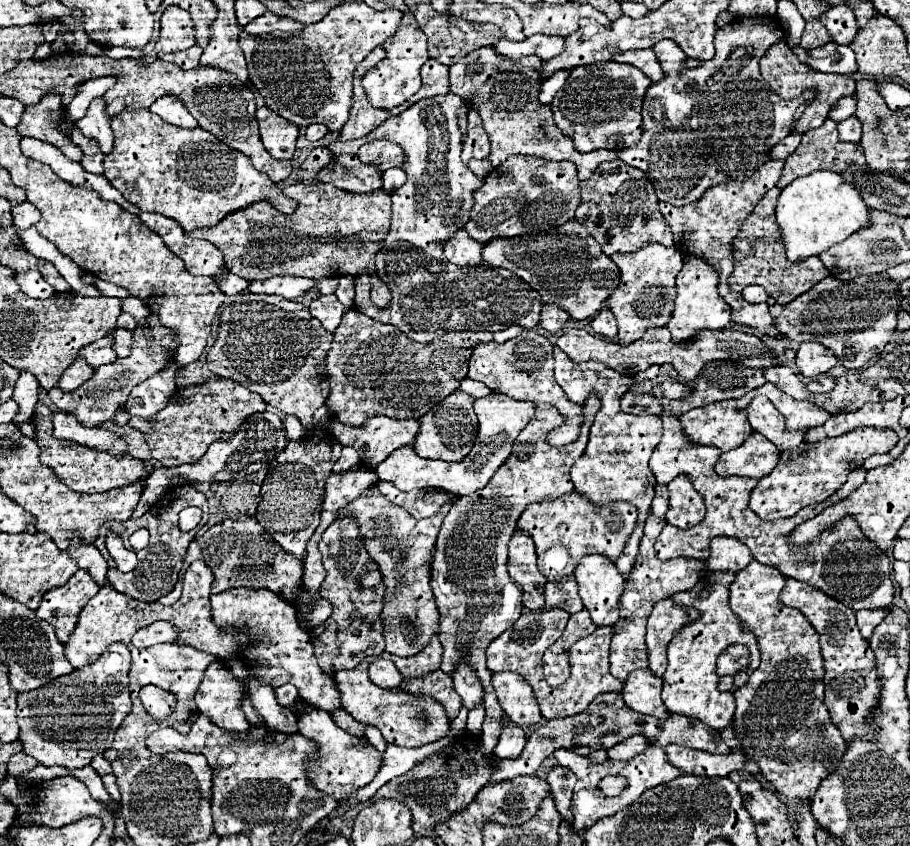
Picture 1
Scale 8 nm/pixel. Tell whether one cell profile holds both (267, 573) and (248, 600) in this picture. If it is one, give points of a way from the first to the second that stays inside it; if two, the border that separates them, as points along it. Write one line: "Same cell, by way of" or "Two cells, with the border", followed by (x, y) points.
Two cells, with the border (211, 594), (223, 593), (238, 587), (253, 590), (269, 589), (276, 593), (279, 598), (286, 601), (288, 605), (291, 605), (292, 608)

